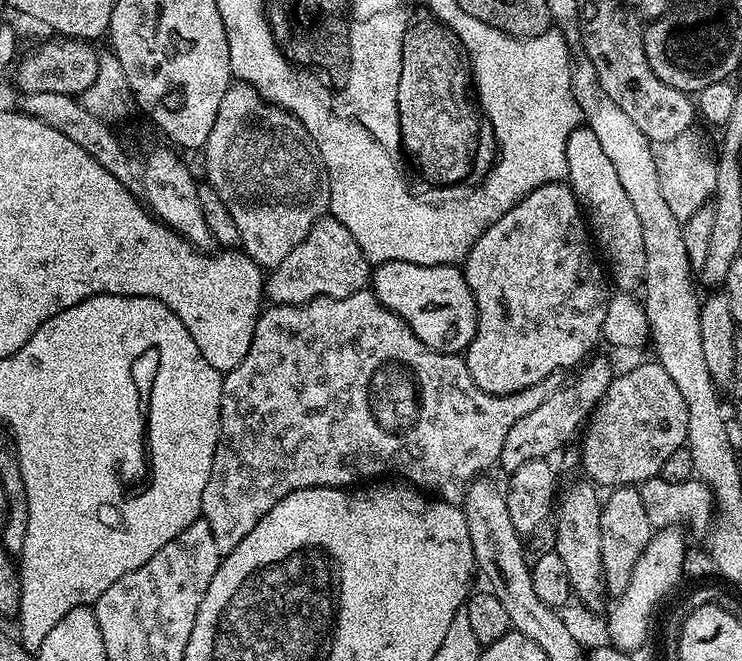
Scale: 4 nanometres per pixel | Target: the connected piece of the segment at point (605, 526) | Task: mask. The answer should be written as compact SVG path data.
M639 487L613 488L607 496L608 501L607 498L603 501L601 510L602 570L605 589L614 590L614 598L618 598L626 590L630 574L634 574L634 566L646 550L654 529L642 507Z

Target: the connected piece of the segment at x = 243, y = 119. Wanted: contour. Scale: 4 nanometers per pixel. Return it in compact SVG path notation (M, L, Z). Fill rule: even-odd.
M229 83L226 94L222 98L222 106L218 106L218 118L214 118L214 126L210 129L210 138L203 146L202 155L204 155L204 168L208 171L207 183L211 184L212 189L218 194L218 198L222 198L222 202L226 202L226 210L230 210L230 218L234 218L234 226L238 226L243 251L253 262L259 264L261 269L276 268L278 262L282 262L282 258L286 258L286 254L290 254L290 250L294 250L294 246L298 246L298 242L302 242L302 238L310 232L310 226L316 224L316 221L329 211L332 190L328 187L328 172L324 169L318 146L312 141L310 134L302 124L298 122L296 116L287 112L285 108L281 108L279 104L269 104L255 88L248 84Z

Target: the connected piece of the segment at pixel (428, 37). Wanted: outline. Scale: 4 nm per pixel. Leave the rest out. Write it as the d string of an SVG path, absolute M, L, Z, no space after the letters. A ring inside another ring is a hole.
M435 18L413 19L405 31L402 42L402 70L398 78L396 109L400 124L399 143L408 151L412 164L432 184L456 184L464 180L474 168L476 139L480 136L481 117L475 103L468 101L470 96L470 65L464 55L460 39L445 24Z

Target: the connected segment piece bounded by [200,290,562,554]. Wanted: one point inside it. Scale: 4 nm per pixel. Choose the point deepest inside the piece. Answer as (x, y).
(330, 391)

